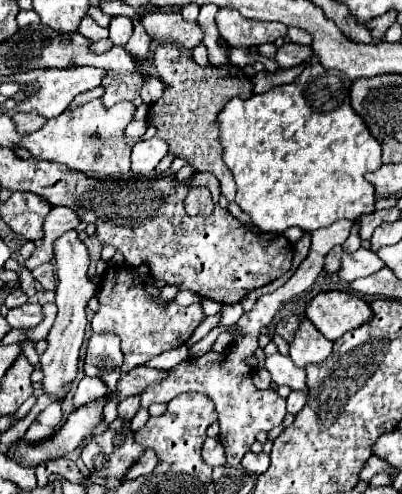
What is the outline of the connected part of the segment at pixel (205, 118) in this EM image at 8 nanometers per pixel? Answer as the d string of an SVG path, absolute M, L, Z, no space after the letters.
M160 45L154 53L154 65L164 83L164 93L148 107L148 125L154 125L156 137L168 143L170 155L186 159L196 173L214 173L220 183L221 193L229 202L234 202L235 181L222 161L216 115L232 97L248 99L252 95L252 83L248 81L244 69L228 63L218 67L200 67L192 59L190 51L174 45Z

